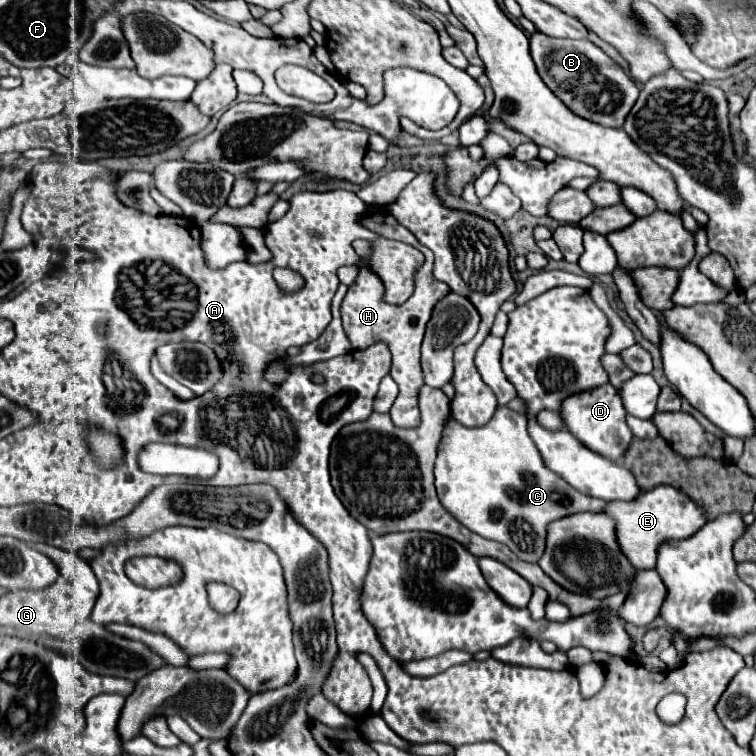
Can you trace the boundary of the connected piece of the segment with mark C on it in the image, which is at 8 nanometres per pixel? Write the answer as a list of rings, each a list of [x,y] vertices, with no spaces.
[[[499,311],[491,329],[497,337],[485,339],[475,359],[479,375],[496,392],[497,411],[493,421],[479,429],[467,429],[449,417],[435,465],[435,487],[443,507],[469,531],[507,545],[521,561],[539,563],[545,551],[547,525],[551,521],[581,511],[601,513],[607,501],[579,493],[557,473],[547,469],[527,433],[526,415],[507,409],[505,402],[517,396],[499,363],[503,347],[503,339],[499,337],[505,335],[507,325],[507,313]]]

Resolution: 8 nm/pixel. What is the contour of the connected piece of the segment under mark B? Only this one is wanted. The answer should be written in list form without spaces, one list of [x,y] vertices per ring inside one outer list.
[[[535,31],[531,35],[531,57],[545,85],[579,117],[605,127],[623,127],[623,121],[637,101],[639,89],[627,77],[619,63],[605,55],[591,41],[553,39]]]

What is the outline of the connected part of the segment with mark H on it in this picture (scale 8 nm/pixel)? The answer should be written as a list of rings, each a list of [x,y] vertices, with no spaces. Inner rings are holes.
[[[373,209],[365,219],[363,225],[367,229],[371,229],[373,233],[387,237],[387,239],[395,239],[395,241],[403,241],[407,245],[413,245],[415,249],[419,249],[425,255],[425,263],[423,267],[417,271],[415,275],[415,291],[413,295],[403,303],[403,305],[391,305],[383,301],[383,293],[385,293],[385,285],[383,281],[369,269],[369,267],[359,267],[359,275],[355,279],[355,283],[349,287],[343,303],[341,303],[341,313],[343,313],[343,325],[345,325],[345,333],[351,339],[353,349],[367,349],[375,343],[385,343],[393,355],[393,365],[391,365],[391,377],[395,379],[395,383],[399,385],[399,399],[395,399],[393,407],[391,407],[391,419],[395,425],[399,427],[417,427],[421,423],[421,415],[419,415],[419,405],[417,405],[417,395],[419,389],[425,385],[423,381],[423,371],[421,371],[421,341],[423,341],[423,333],[425,333],[425,325],[431,319],[431,309],[433,303],[437,303],[441,297],[445,297],[445,293],[449,293],[447,283],[437,281],[433,277],[434,255],[430,249],[423,247],[411,231],[407,231],[403,225],[397,223],[397,219],[387,211],[387,209]]]

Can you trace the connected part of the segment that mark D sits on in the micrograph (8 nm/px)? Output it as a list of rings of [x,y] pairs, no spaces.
[[[603,385],[579,395],[573,395],[569,399],[563,401],[563,409],[561,409],[561,417],[567,425],[567,429],[589,449],[601,453],[603,457],[611,459],[611,461],[619,461],[623,459],[633,433],[625,423],[625,407],[621,401],[619,391],[613,385]]]

